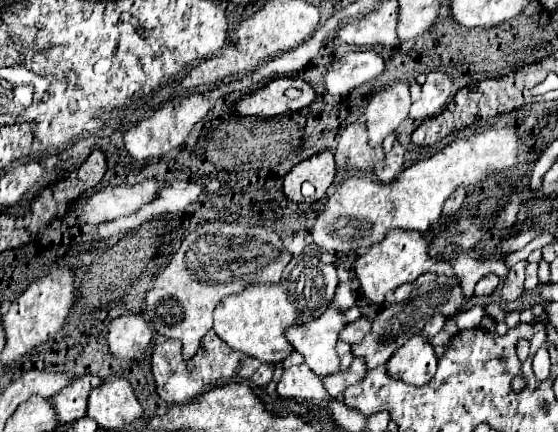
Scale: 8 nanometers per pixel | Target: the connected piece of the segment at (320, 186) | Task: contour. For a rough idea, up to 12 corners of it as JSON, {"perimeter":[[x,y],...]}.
{"perimeter":[[320,151],[290,169],[284,193],[300,201],[300,187],[310,181],[324,197],[334,181],[332,153]]}

